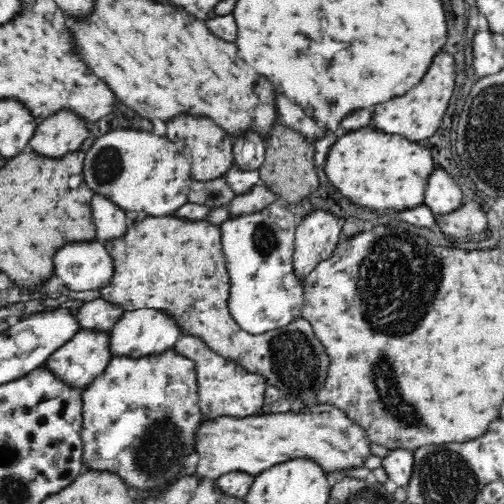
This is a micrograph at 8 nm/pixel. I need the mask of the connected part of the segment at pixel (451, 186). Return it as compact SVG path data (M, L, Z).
M440 168L429 178L427 191L426 205L438 216L449 215L466 204L460 186L452 180L448 172Z

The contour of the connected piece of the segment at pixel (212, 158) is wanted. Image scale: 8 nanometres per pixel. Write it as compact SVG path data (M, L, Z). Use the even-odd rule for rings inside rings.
M180 115L167 122L167 137L177 147L180 155L190 164L191 177L200 182L224 177L234 167L234 140L226 135L212 119Z

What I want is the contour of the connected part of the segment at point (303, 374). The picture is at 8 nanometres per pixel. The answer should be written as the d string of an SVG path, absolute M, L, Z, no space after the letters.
M144 218L130 226L124 238L111 240L105 244L109 253L114 256L116 274L114 282L102 290L100 298L115 304L122 310L140 310L140 308L158 308L164 314L172 316L176 324L192 336L198 336L202 342L218 354L232 359L235 364L246 371L264 378L264 383L278 386L286 398L306 400L306 410L320 406L319 394L324 392L327 372L330 372L331 356L326 347L315 335L312 323L305 316L294 316L288 326L266 330L258 334L246 332L232 316L229 307L231 295L231 278L228 274L228 263L224 254L221 229L207 220L184 222L178 218Z

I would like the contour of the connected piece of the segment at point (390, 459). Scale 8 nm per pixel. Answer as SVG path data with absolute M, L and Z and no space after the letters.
M406 449L391 450L387 457L383 458L383 468L387 472L387 478L389 482L389 491L393 492L394 488L400 488L400 486L405 489L409 485L414 472L414 451L409 451Z

